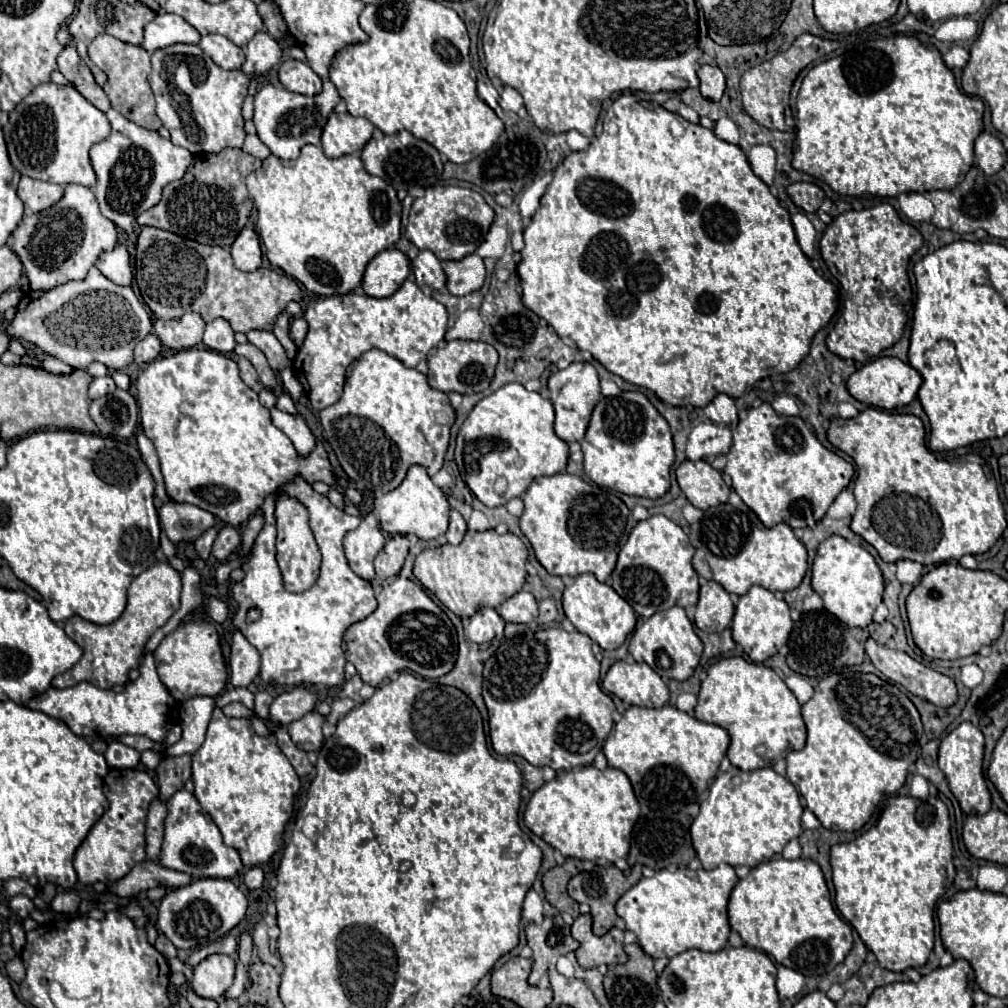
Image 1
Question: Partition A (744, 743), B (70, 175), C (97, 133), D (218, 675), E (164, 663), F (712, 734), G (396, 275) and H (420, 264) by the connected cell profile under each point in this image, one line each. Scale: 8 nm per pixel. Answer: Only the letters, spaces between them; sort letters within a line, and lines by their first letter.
A
B C
D E
F
G
H

